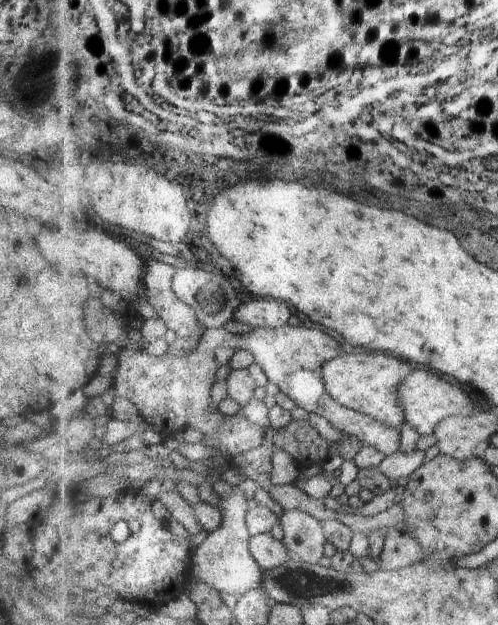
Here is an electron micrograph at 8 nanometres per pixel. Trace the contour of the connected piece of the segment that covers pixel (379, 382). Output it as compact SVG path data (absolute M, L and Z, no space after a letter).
M343 353L333 361L329 361L323 370L329 393L339 401L355 411L375 417L377 421L389 427L401 428L407 421L407 415L399 391L401 385L411 375L411 365L401 359L391 359L385 353Z

